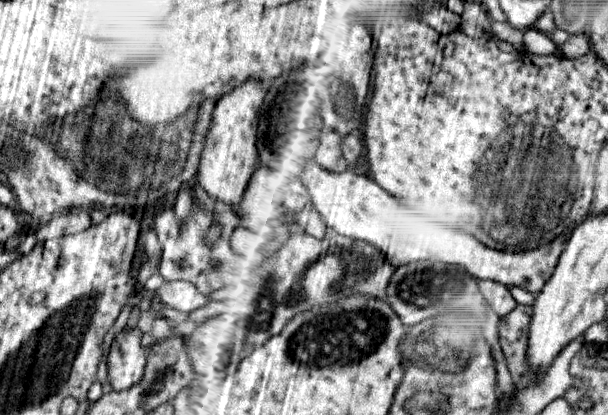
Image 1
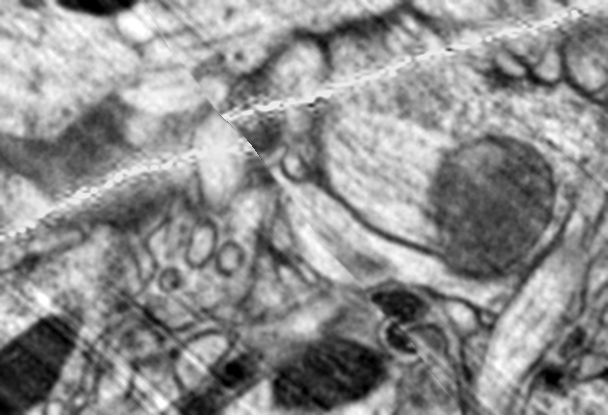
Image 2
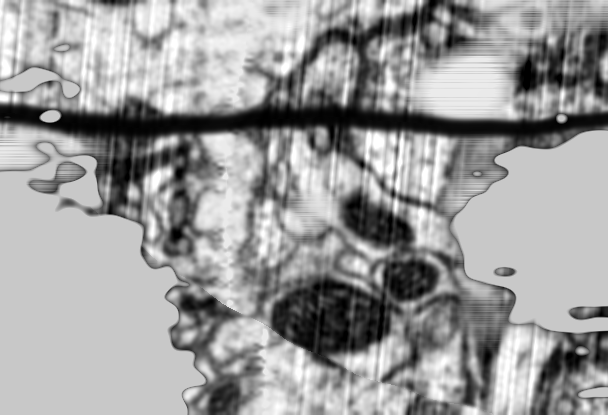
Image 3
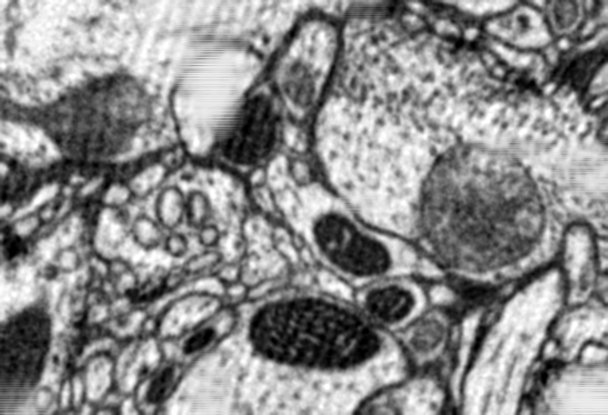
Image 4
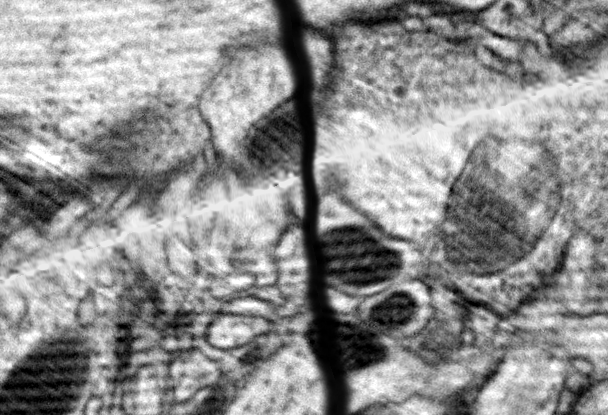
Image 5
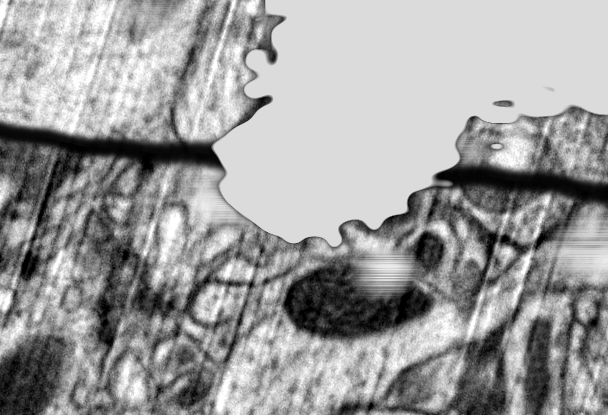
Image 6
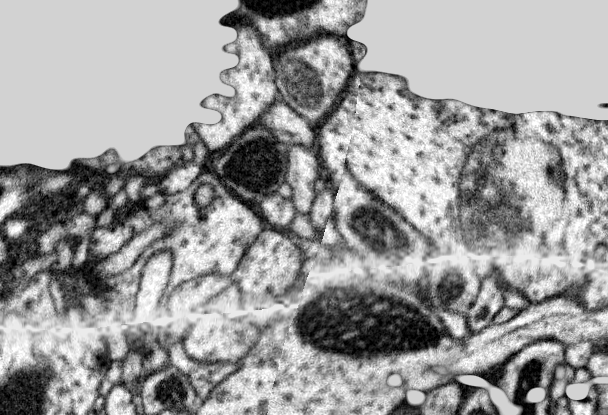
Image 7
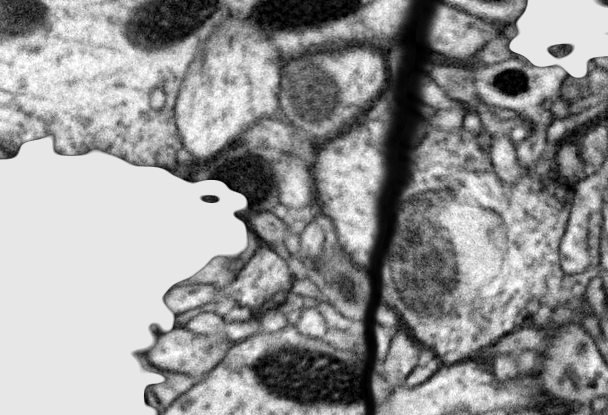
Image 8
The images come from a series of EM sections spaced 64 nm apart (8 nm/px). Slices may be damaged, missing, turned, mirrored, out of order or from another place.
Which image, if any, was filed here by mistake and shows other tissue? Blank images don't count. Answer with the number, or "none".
none

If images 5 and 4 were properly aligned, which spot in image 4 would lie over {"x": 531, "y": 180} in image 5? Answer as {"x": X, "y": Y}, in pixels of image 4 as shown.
{"x": 505, "y": 188}

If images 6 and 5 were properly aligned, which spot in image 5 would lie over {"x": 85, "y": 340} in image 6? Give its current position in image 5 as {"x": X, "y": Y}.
{"x": 100, "y": 357}

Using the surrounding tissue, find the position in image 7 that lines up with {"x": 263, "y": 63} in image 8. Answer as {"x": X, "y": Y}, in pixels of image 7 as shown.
{"x": 255, "y": 46}

